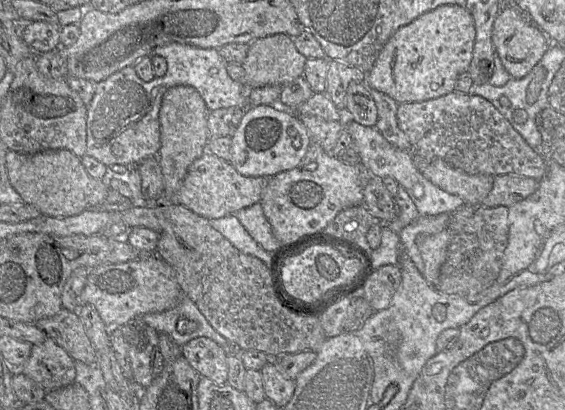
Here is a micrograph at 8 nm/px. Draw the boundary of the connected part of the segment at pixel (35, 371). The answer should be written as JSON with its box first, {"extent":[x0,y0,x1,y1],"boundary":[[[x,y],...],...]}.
{"extent":[22,337,75,392],"boundary":[[[51,337],[32,346],[22,373],[38,383],[47,392],[75,382],[75,360]]]}

